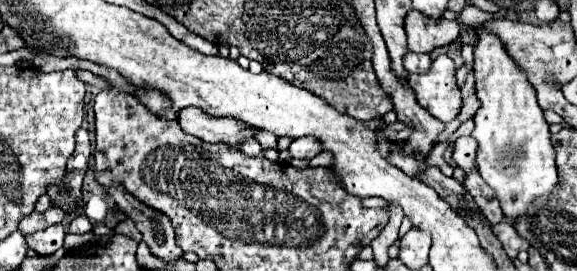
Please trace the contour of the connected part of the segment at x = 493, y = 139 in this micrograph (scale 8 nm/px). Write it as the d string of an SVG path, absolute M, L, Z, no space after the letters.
M479 26L477 30L477 46L475 46L475 88L477 98L481 102L481 108L473 116L475 130L471 136L479 142L477 148L477 166L483 180L495 190L497 200L501 204L501 210L505 214L507 222L517 222L521 216L527 214L527 208L533 204L535 198L551 194L557 188L557 168L555 168L555 150L549 142L549 124L543 118L543 110L537 106L535 88L529 86L527 76L515 66L515 62L509 58L509 54L503 50L503 44L493 34L483 32Z

